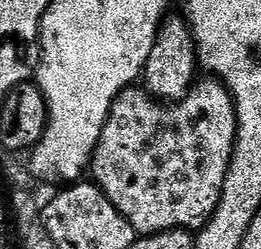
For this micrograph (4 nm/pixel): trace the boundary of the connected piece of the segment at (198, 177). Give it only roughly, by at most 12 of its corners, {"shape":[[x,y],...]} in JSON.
{"shape":[[218,78],[120,92],[91,179],[137,233],[200,230],[232,165]]}

